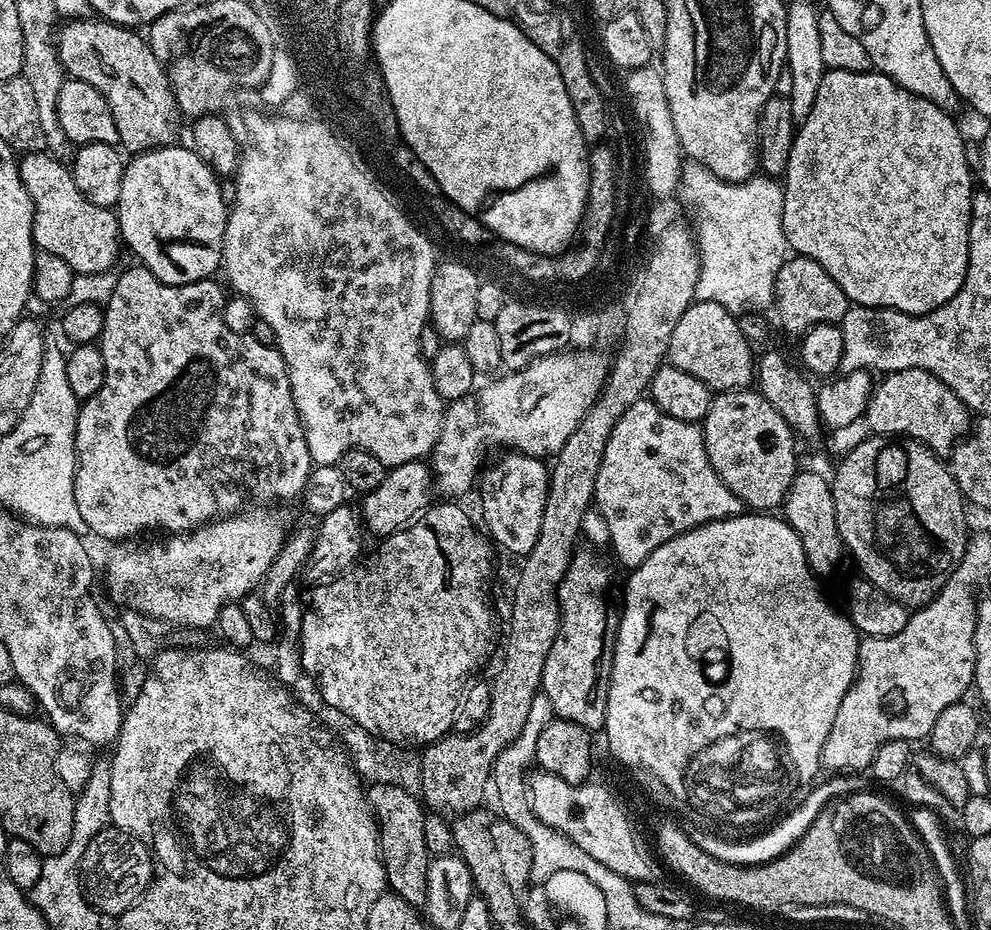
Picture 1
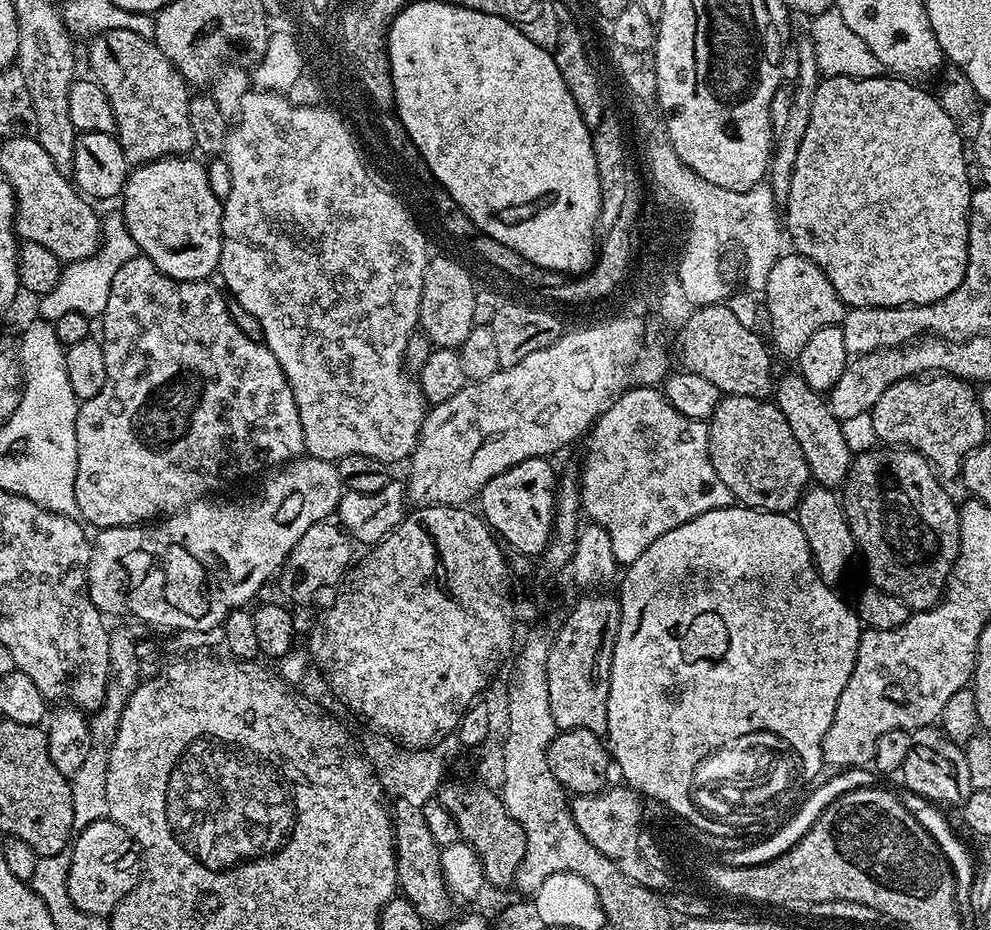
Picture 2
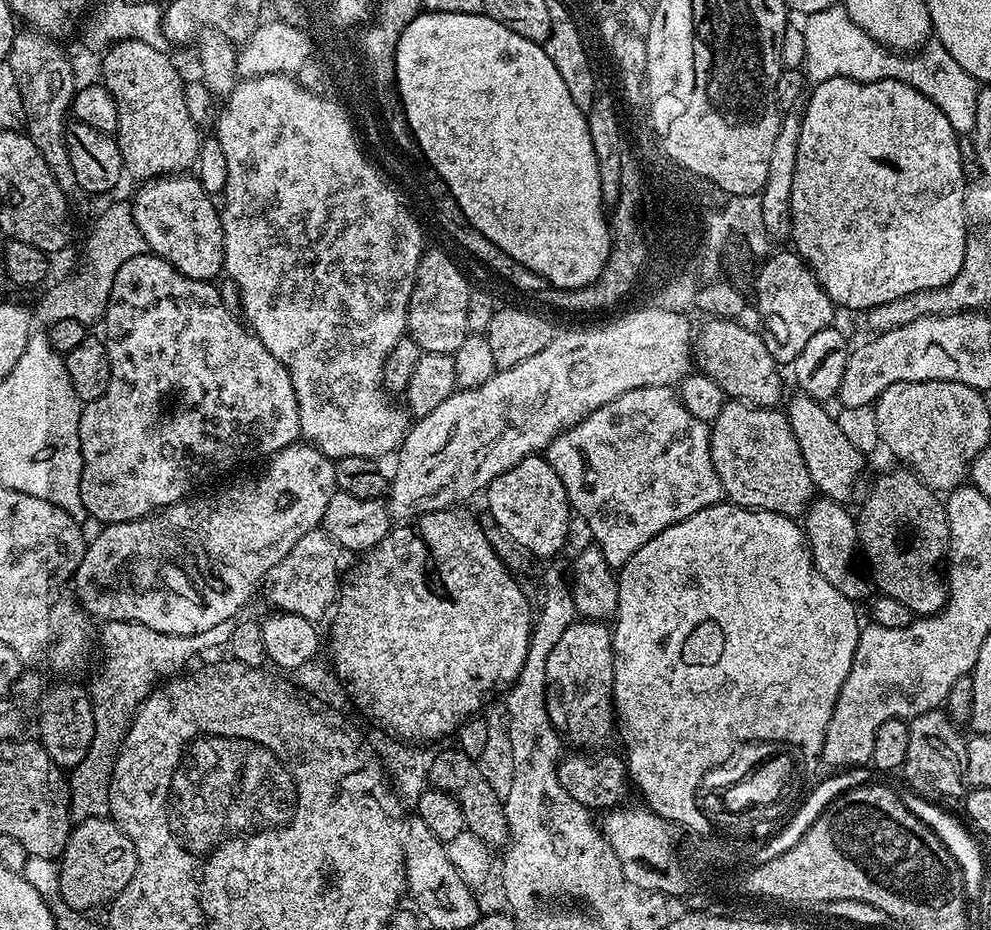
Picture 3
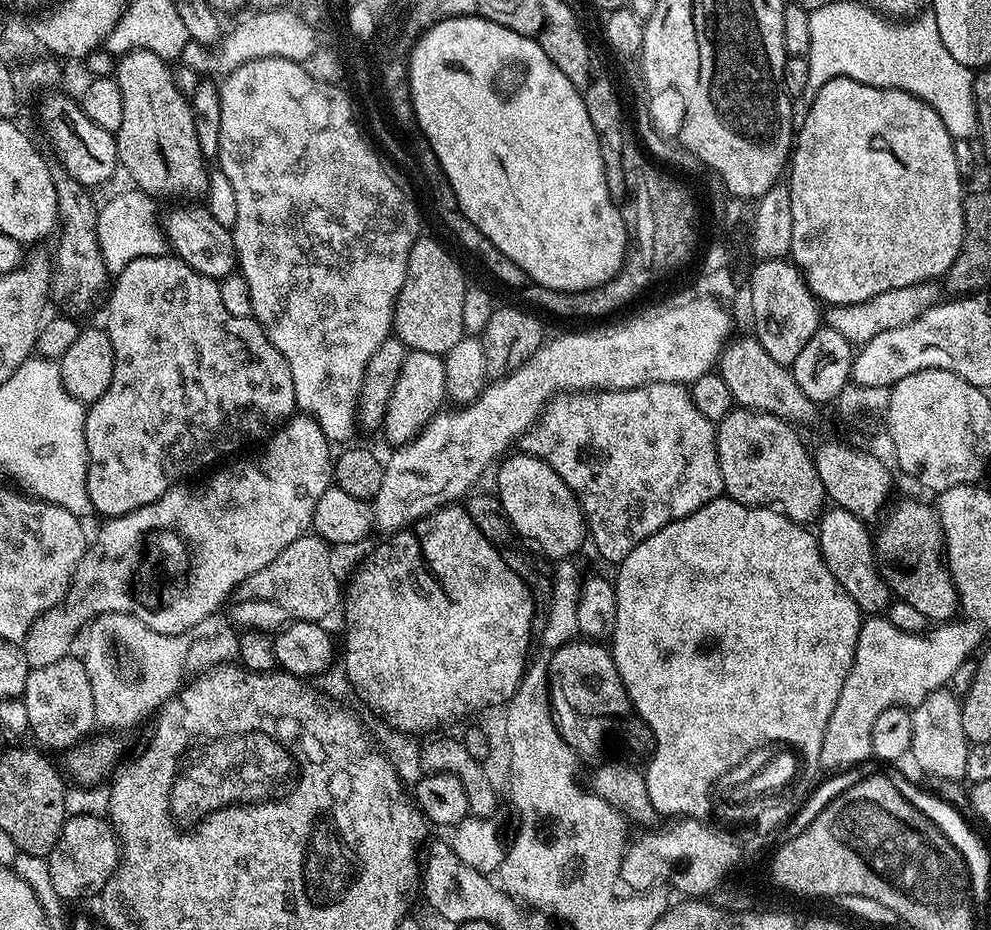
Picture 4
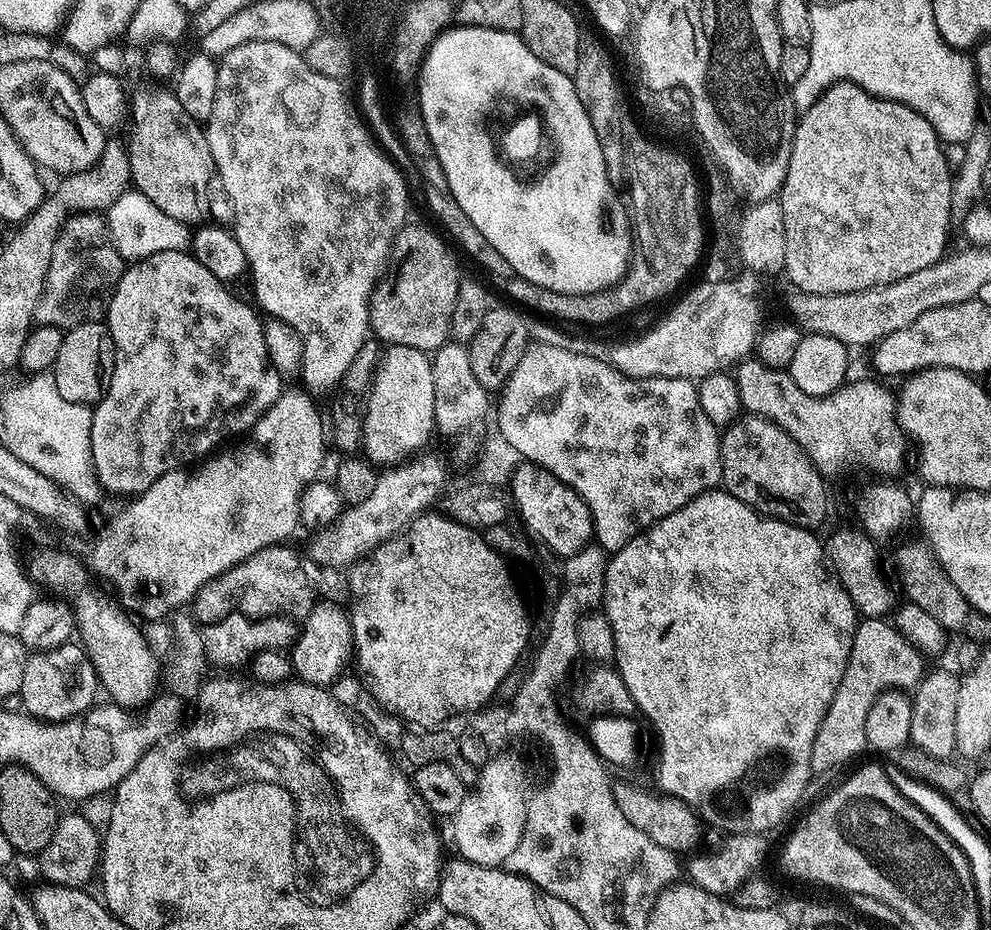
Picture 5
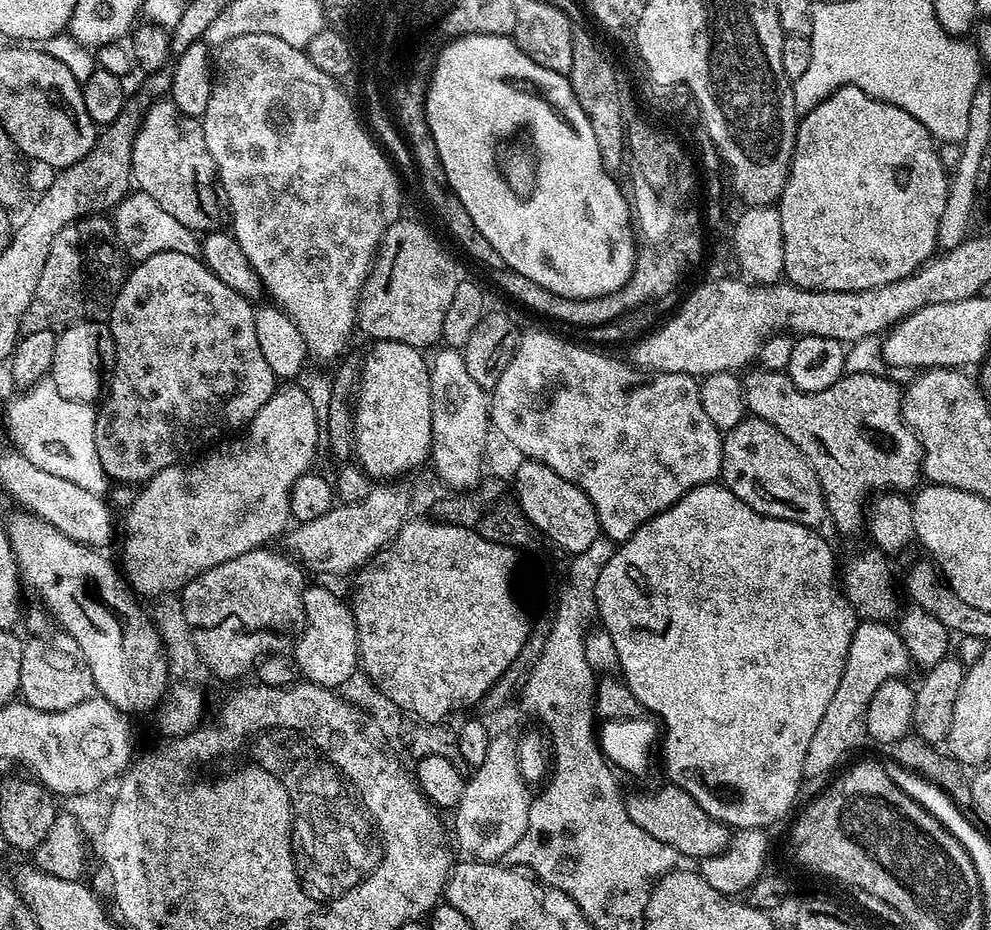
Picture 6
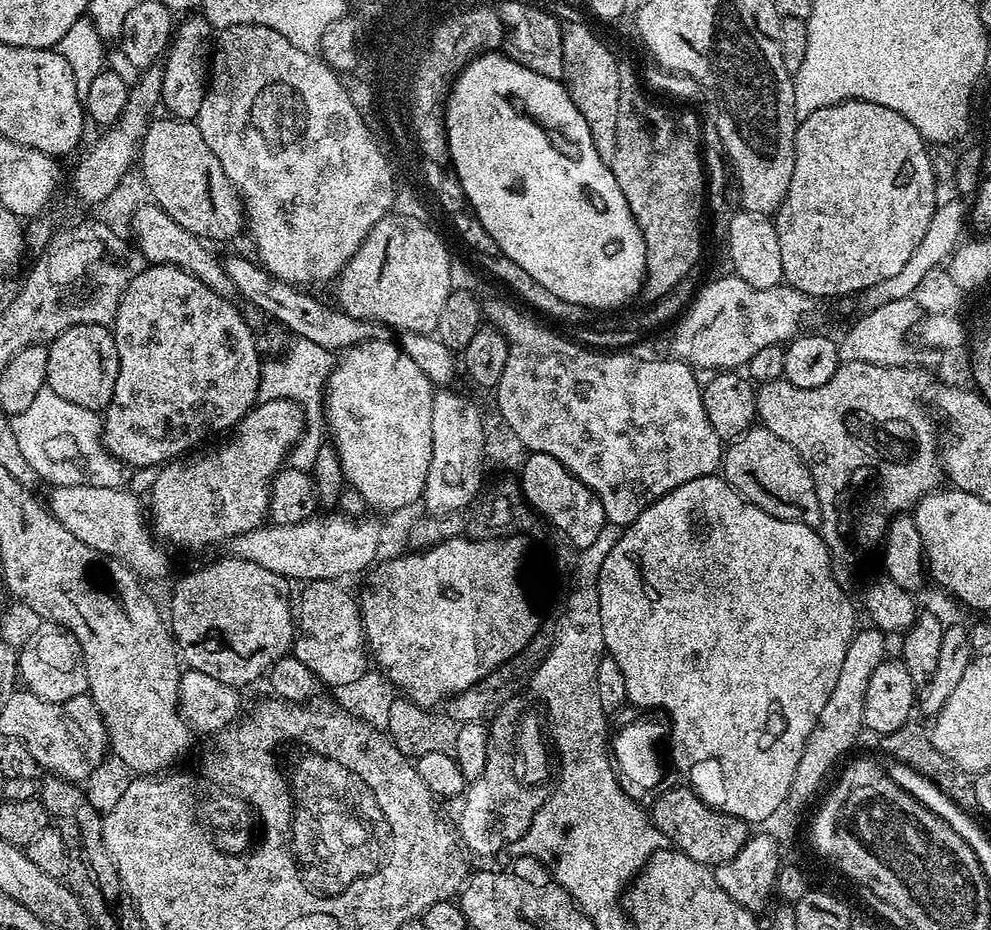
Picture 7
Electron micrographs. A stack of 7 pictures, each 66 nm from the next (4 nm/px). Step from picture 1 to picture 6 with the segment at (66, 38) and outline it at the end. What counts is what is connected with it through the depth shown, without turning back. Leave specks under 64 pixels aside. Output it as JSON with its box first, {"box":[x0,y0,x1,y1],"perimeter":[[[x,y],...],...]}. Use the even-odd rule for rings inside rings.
{"box":[132,98,222,234],"perimeter":[[[160,98],[147,105],[133,140],[132,180],[139,191],[154,198],[166,214],[171,214],[190,231],[207,234],[217,227],[222,204],[218,199],[216,163],[208,153],[204,125],[197,117],[182,114],[170,98]]]}

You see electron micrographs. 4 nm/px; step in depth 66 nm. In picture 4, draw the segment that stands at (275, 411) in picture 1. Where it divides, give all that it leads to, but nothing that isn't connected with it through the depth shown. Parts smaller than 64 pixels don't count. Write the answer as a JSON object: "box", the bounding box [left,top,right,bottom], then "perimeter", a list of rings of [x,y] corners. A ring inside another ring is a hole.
{"box":[84,254,297,518],"perimeter":[[[175,254],[134,258],[115,277],[106,300],[106,305],[108,304],[106,331],[110,338],[110,346],[114,346],[114,378],[110,378],[110,387],[107,388],[106,394],[102,394],[102,398],[98,398],[98,402],[91,404],[84,413],[84,433],[88,451],[86,494],[90,496],[93,513],[101,512],[101,517],[104,518],[121,516],[162,498],[162,494],[166,494],[166,490],[170,490],[172,485],[181,483],[185,478],[192,478],[188,476],[202,471],[203,468],[211,469],[220,462],[215,460],[220,460],[223,456],[235,457],[239,453],[236,452],[239,448],[244,448],[255,440],[267,441],[268,437],[297,411],[294,378],[290,378],[290,366],[286,358],[269,342],[264,327],[251,315],[235,316],[228,309],[228,304],[220,293],[220,287],[221,285],[211,276],[202,275],[178,259]]]}

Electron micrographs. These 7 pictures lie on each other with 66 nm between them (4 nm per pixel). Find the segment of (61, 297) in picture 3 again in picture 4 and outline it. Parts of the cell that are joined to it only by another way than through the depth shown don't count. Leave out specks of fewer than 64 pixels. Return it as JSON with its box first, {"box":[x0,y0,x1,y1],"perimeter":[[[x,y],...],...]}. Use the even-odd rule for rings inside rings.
{"box":[96,190,166,274],"perimeter":[[[131,190],[132,192],[120,192],[117,194],[113,200],[108,200],[104,205],[99,205],[97,214],[96,214],[96,233],[98,234],[98,246],[102,250],[102,258],[106,262],[109,273],[119,274],[121,270],[127,266],[127,264],[134,258],[142,258],[143,256],[162,256],[166,252],[166,241],[164,238],[164,229],[162,227],[161,221],[158,219],[158,212],[156,216],[156,208],[154,205],[153,197],[144,195],[143,192],[139,190]]]}

